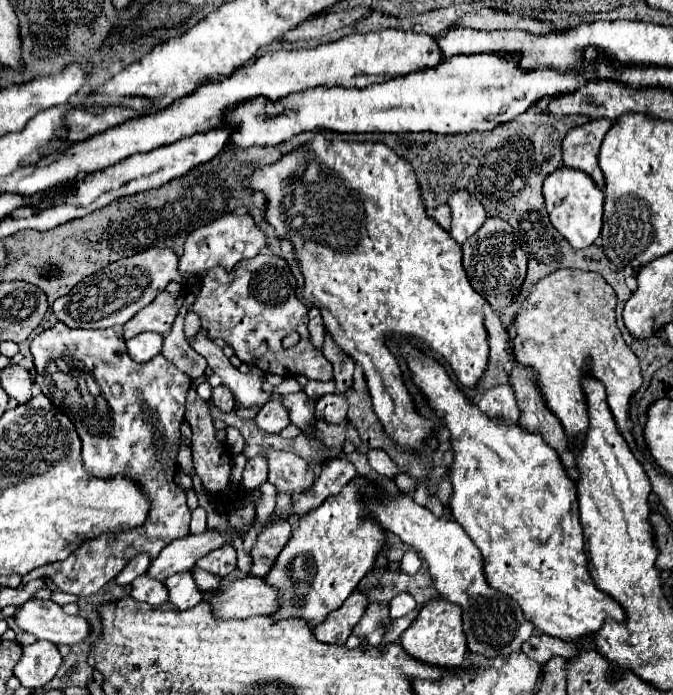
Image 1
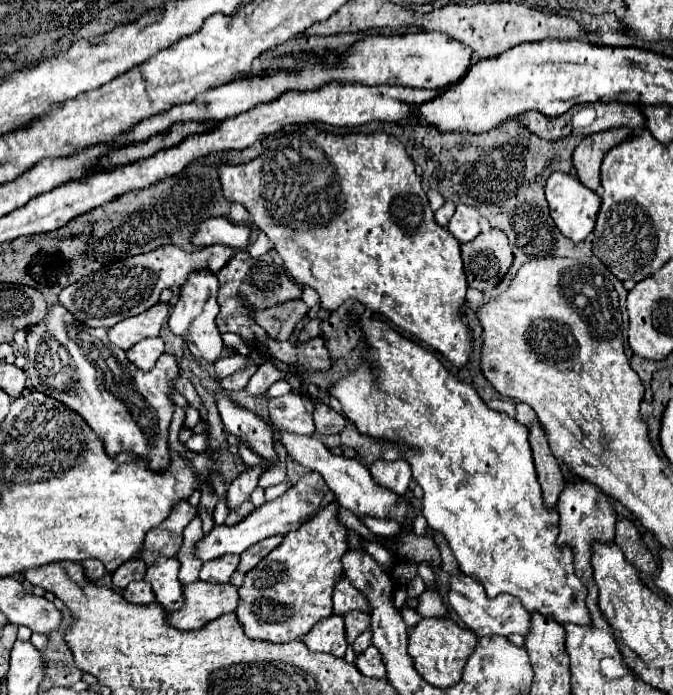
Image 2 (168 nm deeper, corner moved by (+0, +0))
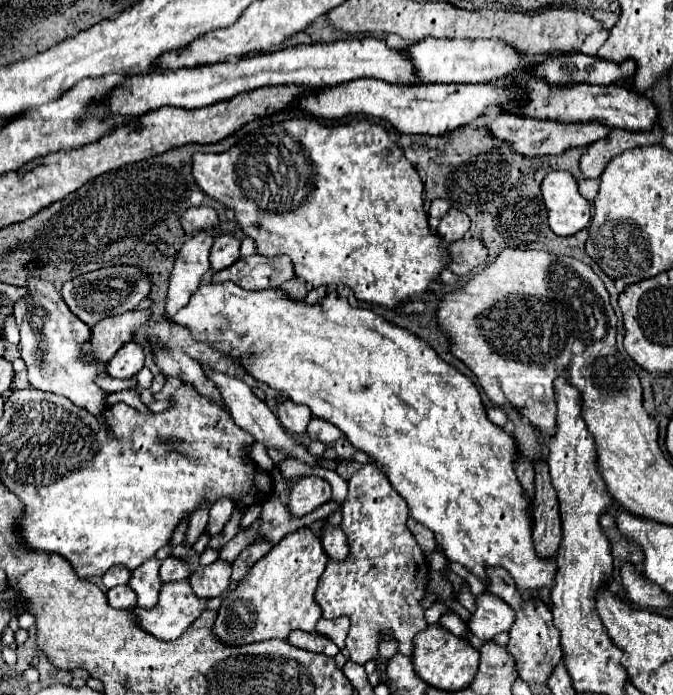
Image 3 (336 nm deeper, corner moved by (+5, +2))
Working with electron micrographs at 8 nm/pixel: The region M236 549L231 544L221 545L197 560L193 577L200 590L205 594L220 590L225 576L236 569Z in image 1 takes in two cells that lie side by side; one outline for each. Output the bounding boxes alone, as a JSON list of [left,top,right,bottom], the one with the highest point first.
[[195,544,237,578],[192,568,224,594]]

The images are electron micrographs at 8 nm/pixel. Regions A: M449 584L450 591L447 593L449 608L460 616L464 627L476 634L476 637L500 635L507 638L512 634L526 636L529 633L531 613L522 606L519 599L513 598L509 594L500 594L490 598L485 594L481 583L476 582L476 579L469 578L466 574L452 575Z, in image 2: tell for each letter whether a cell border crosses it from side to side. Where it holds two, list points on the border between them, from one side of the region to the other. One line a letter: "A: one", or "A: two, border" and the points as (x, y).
A: one

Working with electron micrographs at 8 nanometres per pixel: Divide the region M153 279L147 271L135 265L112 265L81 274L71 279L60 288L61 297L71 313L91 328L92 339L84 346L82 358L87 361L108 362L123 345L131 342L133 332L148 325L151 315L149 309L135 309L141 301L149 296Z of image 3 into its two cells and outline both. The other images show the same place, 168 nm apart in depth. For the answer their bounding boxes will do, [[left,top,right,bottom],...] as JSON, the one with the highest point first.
[[60,265,153,328],[82,308,150,361]]

